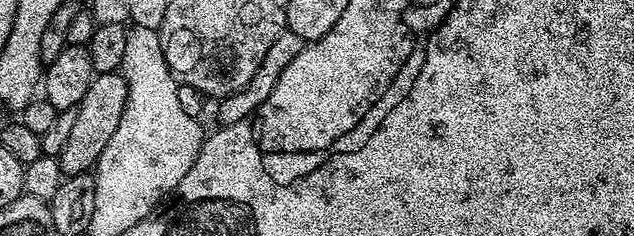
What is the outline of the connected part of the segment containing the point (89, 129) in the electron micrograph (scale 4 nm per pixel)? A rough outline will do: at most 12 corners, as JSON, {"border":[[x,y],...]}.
{"border":[[95,74],[68,141],[63,175],[93,171],[120,124],[128,84]]}

